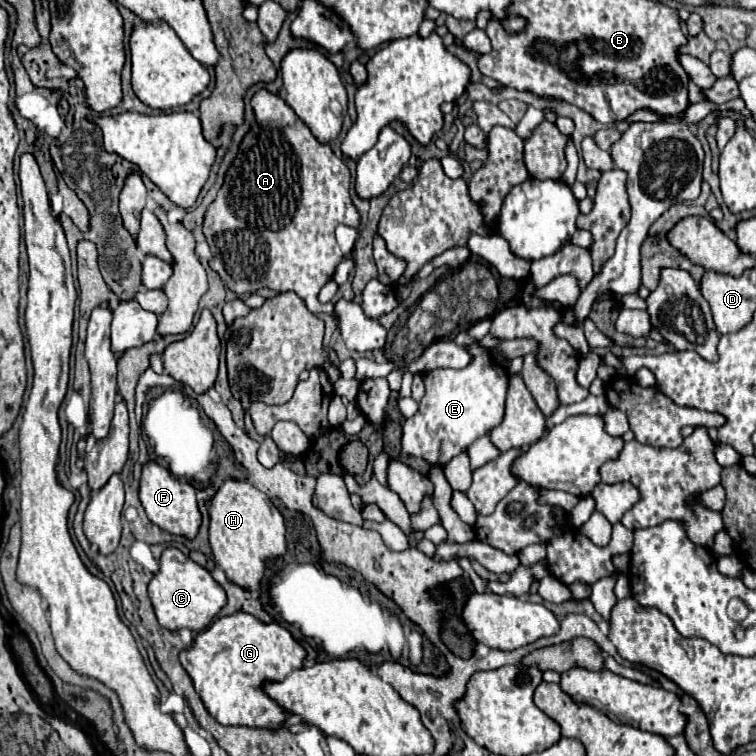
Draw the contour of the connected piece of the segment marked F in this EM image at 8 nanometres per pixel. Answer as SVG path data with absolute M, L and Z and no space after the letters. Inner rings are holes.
M149 461L143 467L141 487L139 487L139 501L141 501L149 521L153 521L159 529L163 529L171 535L183 535L187 539L193 539L199 533L201 511L197 507L193 485L181 483L177 477L173 477L169 473L169 469L157 465L155 461Z

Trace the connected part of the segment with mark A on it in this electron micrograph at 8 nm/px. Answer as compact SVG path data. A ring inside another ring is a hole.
M265 89L257 91L251 99L255 111L255 125L245 135L241 149L225 175L225 183L217 193L217 199L209 205L205 215L203 233L211 247L211 269L221 275L225 285L241 295L257 293L269 287L277 293L295 291L309 311L327 311L317 301L321 287L331 281L343 253L335 241L335 227L339 223L359 227L359 211L351 201L349 169L341 157L337 157L329 145L321 145L295 111L279 97Z

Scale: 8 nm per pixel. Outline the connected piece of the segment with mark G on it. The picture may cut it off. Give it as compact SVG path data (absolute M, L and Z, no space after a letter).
M235 613L229 617L217 619L209 629L197 633L193 645L185 649L179 659L185 671L191 675L195 683L195 691L201 695L207 711L221 723L233 727L255 727L255 729L281 729L287 721L289 713L277 705L265 691L263 685L267 681L283 681L291 671L301 669L307 651L293 639L293 635L279 623L263 623L249 613Z

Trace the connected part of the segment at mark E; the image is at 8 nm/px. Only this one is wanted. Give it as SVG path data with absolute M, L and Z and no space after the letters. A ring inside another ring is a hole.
M471 345L469 351L475 359L465 369L433 369L423 373L427 391L419 401L419 411L403 425L401 449L407 455L443 467L451 457L467 451L473 441L487 435L503 421L509 373L479 345Z

